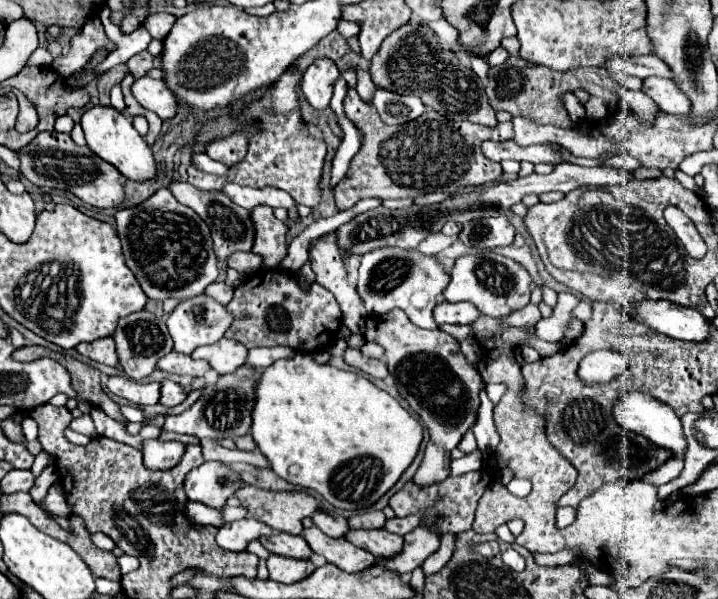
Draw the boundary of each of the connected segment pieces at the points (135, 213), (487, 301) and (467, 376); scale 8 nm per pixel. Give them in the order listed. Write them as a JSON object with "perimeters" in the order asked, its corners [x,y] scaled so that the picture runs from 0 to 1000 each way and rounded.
{"perimeters":[[[[221,314],[210,331],[185,347],[166,351],[160,367],[177,444],[208,497],[260,501],[283,491],[302,467],[305,447],[291,377],[266,347],[247,337],[233,314]]],[[[689,421],[648,424],[634,434],[625,461],[628,467],[623,474],[623,484],[617,484],[617,497],[623,504],[650,501],[662,508],[670,524],[698,531],[737,508],[737,491],[740,491],[737,454],[728,444],[723,444],[717,434],[703,431],[698,424],[689,424]]],[[[550,514],[539,528],[511,531],[506,561],[508,568],[525,571],[536,581],[536,601],[542,608],[545,628],[550,631],[556,658],[595,708],[600,735],[592,748],[589,771],[575,801],[586,811],[620,801],[625,795],[625,755],[639,741],[645,725],[662,705],[662,691],[667,681],[667,651],[673,648],[667,621],[648,601],[639,584],[639,571],[631,561],[609,551],[581,548],[556,514]]]]}

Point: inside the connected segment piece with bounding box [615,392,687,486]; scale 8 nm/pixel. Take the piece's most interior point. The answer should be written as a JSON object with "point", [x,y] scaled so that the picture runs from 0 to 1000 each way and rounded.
{"point":[896,691]}

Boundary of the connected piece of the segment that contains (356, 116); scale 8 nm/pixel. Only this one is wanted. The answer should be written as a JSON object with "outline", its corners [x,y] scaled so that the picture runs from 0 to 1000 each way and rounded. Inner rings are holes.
{"outline":[[[494,147],[481,160],[481,194],[506,220],[503,250],[492,260],[481,297],[467,311],[467,341],[472,351],[494,344],[506,331],[581,331],[597,321],[639,321],[648,311],[670,311],[692,304],[698,274],[678,267],[670,254],[673,234],[712,234],[712,204],[692,207],[689,214],[667,210],[659,204],[636,204],[611,194],[606,184],[592,184],[589,194],[567,207],[539,210],[525,184],[511,174]]]}

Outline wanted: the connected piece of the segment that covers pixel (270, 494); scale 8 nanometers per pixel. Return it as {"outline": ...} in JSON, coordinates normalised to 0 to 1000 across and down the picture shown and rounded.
{"outline":[[[338,808],[327,831],[347,861],[375,875],[380,885],[419,891],[419,868],[442,851],[439,831],[428,821],[383,821],[352,808]]]}

